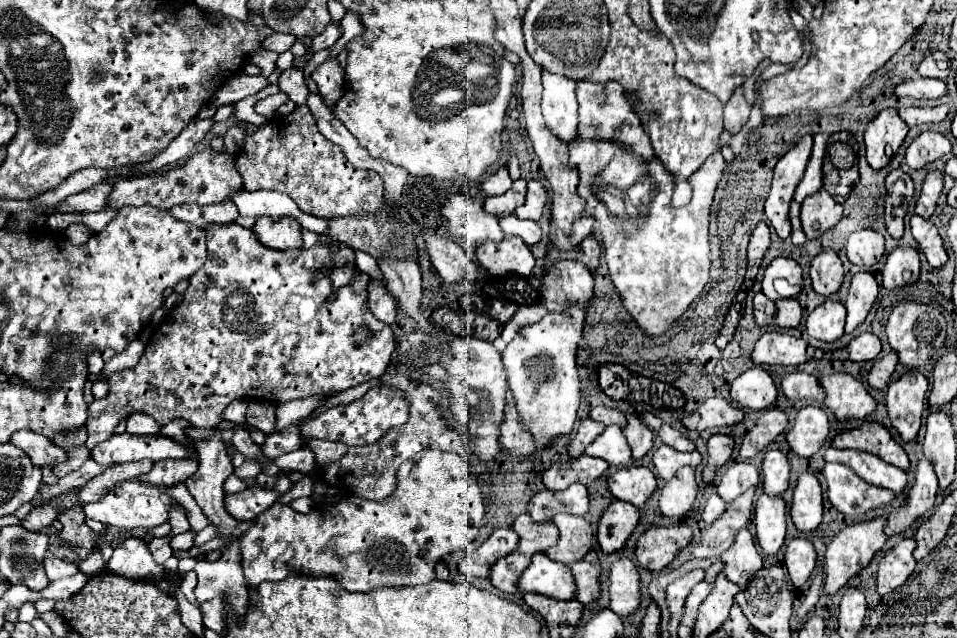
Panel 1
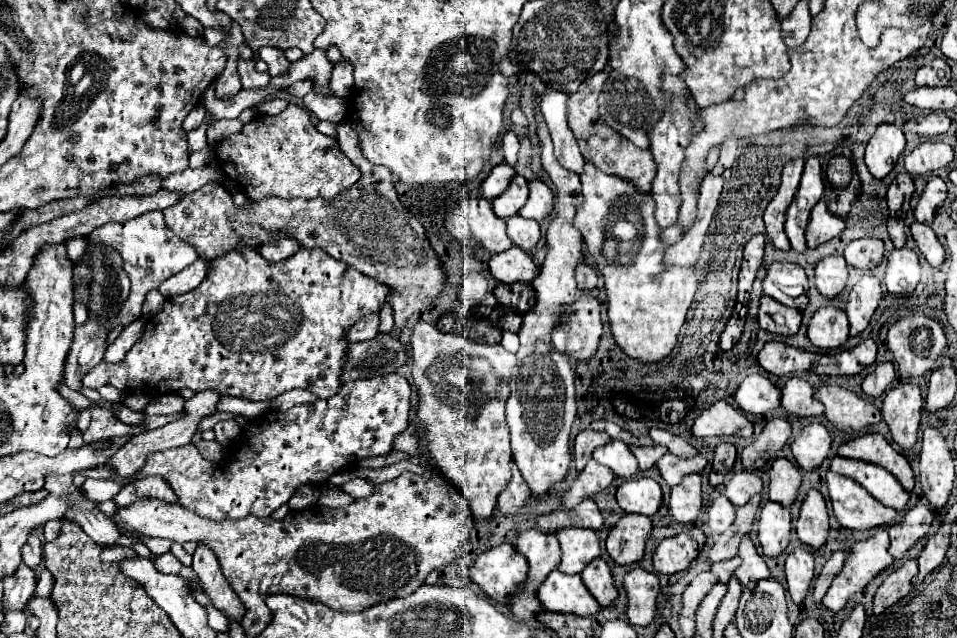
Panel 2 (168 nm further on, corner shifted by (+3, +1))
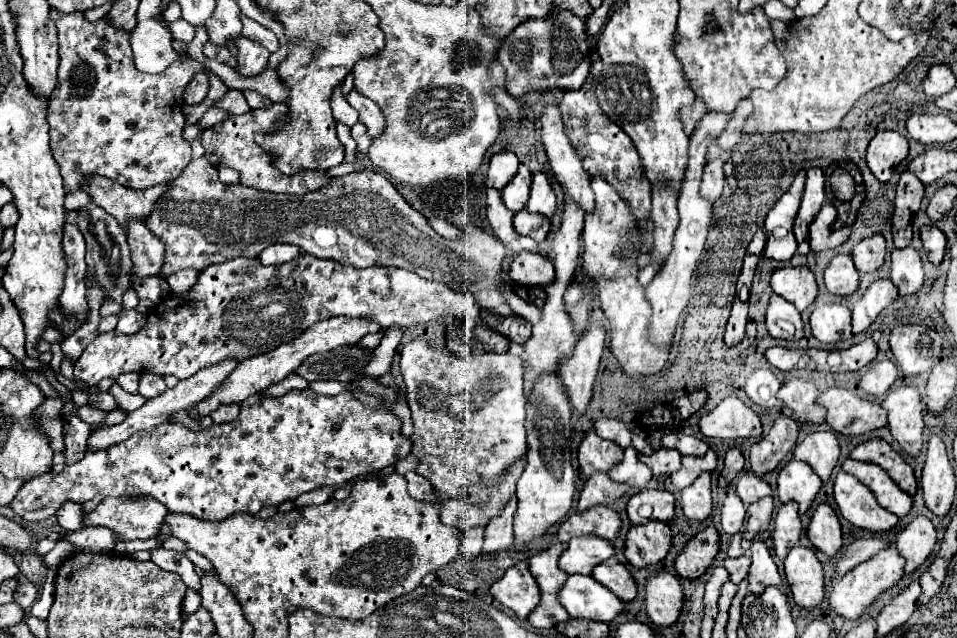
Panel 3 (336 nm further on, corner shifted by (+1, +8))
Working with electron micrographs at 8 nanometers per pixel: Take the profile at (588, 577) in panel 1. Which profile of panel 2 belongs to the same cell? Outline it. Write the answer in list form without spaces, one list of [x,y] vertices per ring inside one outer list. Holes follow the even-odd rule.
[[[604,559],[592,561],[584,571],[582,571],[582,581],[586,583],[588,591],[596,597],[596,601],[602,607],[612,605],[618,599],[618,589],[612,579],[612,571]]]

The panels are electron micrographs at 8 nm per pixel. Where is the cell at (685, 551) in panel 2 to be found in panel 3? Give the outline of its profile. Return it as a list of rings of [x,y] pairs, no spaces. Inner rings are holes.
[[[712,526],[698,532],[696,536],[692,536],[686,542],[686,546],[682,548],[682,552],[678,554],[678,558],[674,560],[674,568],[676,568],[678,576],[698,578],[710,566],[718,548],[720,548],[718,532]]]

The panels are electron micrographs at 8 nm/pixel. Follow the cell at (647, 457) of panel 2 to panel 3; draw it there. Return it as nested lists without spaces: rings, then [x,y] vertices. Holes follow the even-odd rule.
[[[658,448],[654,450],[652,454],[644,456],[640,454],[640,460],[650,466],[650,470],[654,472],[654,476],[660,476],[660,474],[672,474],[674,470],[680,468],[680,454],[674,450],[674,448]]]

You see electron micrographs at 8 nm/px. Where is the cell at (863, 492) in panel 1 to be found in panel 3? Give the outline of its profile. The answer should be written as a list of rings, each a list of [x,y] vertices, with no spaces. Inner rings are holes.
[[[842,470],[834,480],[834,498],[840,514],[856,528],[884,532],[894,528],[900,520],[894,514],[888,514],[888,510],[876,502],[874,494],[858,478],[852,478],[852,474],[844,474]]]

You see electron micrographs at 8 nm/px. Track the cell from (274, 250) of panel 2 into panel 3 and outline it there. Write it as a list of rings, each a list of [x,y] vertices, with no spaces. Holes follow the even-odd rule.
[[[272,244],[272,246],[264,248],[264,252],[258,258],[260,258],[260,262],[264,266],[270,266],[270,264],[290,262],[298,254],[300,254],[300,246],[292,246],[292,244]]]

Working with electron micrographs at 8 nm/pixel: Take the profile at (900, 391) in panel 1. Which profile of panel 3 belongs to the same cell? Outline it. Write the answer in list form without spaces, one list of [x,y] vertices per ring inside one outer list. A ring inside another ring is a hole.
[[[912,386],[892,390],[882,408],[888,412],[888,428],[900,448],[912,456],[922,450],[922,400],[920,392]]]

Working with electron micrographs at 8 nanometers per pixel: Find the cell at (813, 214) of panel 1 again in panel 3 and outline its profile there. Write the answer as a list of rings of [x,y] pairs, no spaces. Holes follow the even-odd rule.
[[[826,202],[820,208],[820,212],[816,214],[816,218],[810,226],[810,248],[814,252],[834,248],[834,246],[842,244],[844,240],[848,240],[850,226],[838,226],[836,218],[838,218],[836,208],[830,202]]]

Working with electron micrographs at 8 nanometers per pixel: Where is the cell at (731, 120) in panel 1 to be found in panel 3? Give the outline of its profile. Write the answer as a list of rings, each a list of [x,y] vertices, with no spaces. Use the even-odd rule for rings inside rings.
[[[712,160],[706,164],[704,168],[704,176],[702,176],[702,188],[700,192],[704,194],[704,198],[708,198],[710,202],[718,200],[722,194],[722,186],[724,186],[724,160]]]

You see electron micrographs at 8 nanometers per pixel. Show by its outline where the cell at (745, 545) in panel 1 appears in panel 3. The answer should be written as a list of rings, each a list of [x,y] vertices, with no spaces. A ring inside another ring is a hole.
[[[754,540],[750,546],[750,558],[752,558],[752,566],[748,570],[748,584],[750,584],[750,592],[752,594],[762,594],[766,586],[778,586],[782,582],[780,574],[778,574],[778,566],[774,564],[768,548],[764,542]]]

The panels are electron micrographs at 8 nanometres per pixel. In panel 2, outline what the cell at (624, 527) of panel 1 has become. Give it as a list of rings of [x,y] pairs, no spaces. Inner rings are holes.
[[[636,513],[624,515],[606,539],[606,549],[618,565],[630,565],[644,557],[646,541],[652,533],[652,519]]]

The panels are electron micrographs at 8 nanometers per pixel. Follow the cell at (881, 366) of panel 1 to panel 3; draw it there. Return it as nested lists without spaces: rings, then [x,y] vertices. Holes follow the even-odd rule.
[[[890,360],[876,362],[874,366],[870,366],[866,370],[866,374],[860,380],[860,386],[864,392],[868,392],[872,396],[882,396],[890,390],[896,376],[898,376],[898,370],[896,370],[894,362],[890,362]]]

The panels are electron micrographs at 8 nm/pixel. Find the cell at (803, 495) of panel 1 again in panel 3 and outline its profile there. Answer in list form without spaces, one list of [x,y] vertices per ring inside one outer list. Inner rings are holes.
[[[820,502],[812,514],[812,520],[806,530],[812,546],[816,546],[822,554],[832,558],[842,546],[842,528],[836,512],[828,502]]]

